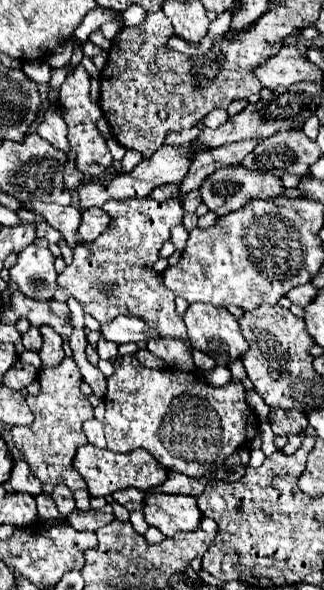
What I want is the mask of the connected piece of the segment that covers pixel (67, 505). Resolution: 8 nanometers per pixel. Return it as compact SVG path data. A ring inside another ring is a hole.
M54 486L52 488L52 498L54 498L54 504L56 504L56 508L62 516L68 516L74 510L72 492L66 486Z

